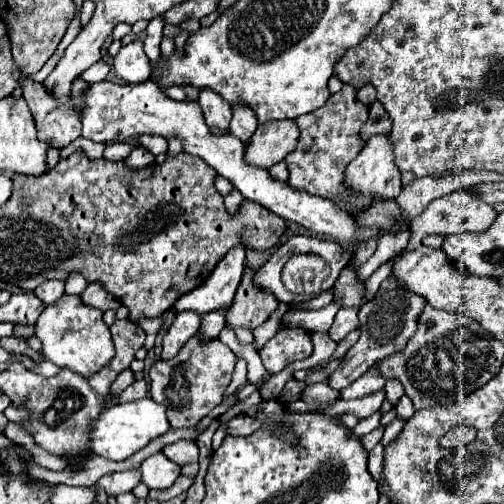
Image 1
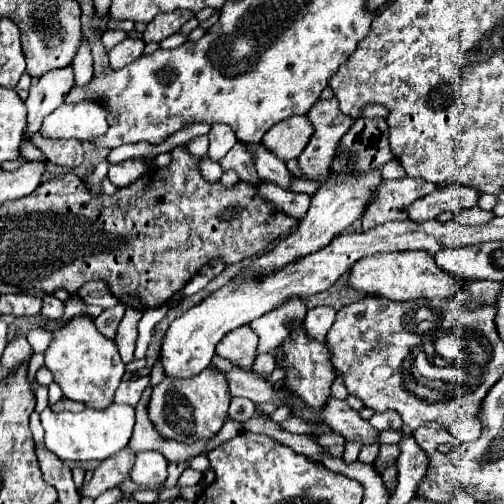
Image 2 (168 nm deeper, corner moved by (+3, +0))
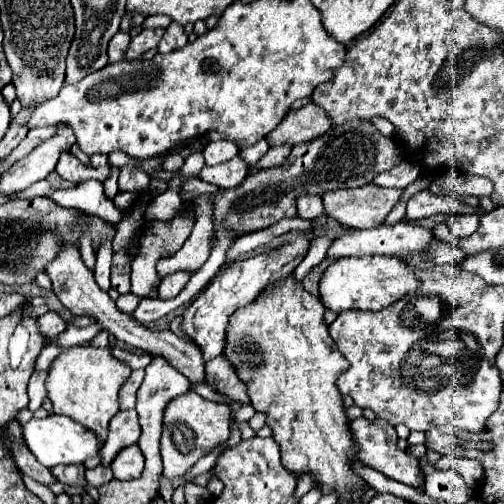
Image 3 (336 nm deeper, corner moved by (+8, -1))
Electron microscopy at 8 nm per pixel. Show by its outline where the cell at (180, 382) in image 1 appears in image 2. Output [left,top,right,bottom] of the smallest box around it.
[149,364,231,444]

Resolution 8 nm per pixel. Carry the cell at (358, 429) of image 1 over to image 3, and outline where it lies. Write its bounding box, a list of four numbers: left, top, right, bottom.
[294,475,313,499]

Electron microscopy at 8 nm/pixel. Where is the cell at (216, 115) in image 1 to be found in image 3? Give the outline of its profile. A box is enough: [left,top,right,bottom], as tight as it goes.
[204,141,238,165]

